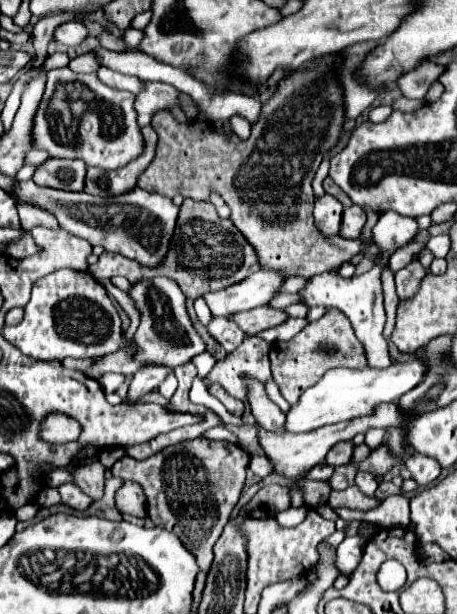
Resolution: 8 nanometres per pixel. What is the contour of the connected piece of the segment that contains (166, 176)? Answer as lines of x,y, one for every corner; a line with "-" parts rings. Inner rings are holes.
325,54
307,62
289,78
281,80
277,92
261,106
261,116
255,124
251,124
251,136
247,140
241,140
237,134
219,134
213,124
205,120
177,122
169,110
155,112
151,126
159,136
157,156
147,166
147,170
141,172
141,176
137,178
137,186
169,198
173,198
175,192
193,200
205,200
211,192
219,192
231,208
231,222
245,234
245,238
249,238
259,254
259,262
263,268
293,270
293,266
297,266
299,276
315,276
341,266
343,262
351,262
357,254
377,260
379,248
373,240
345,240
341,236
321,238
311,220
315,202
311,182
325,154
333,152
339,144
343,122
343,88
335,72
335,54

